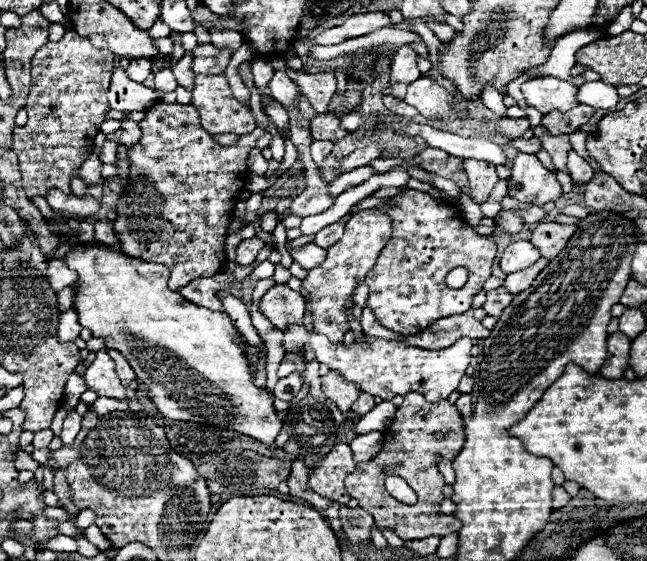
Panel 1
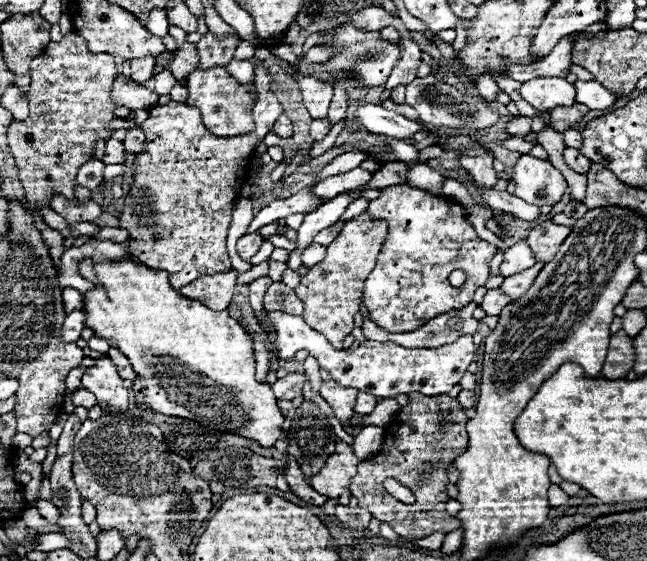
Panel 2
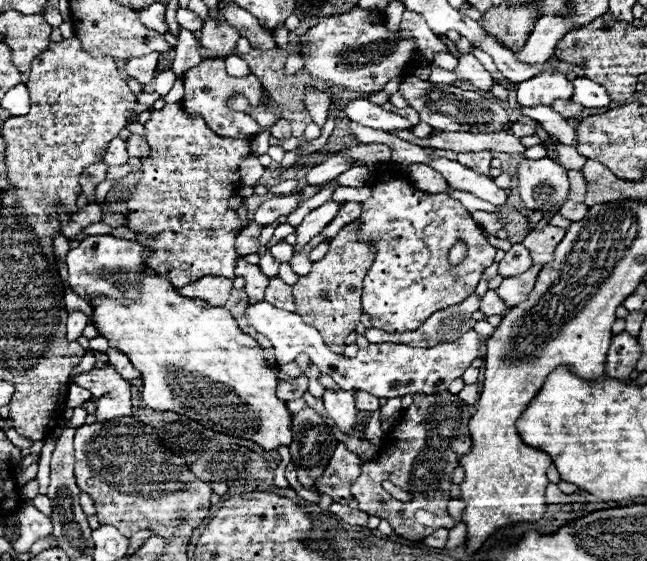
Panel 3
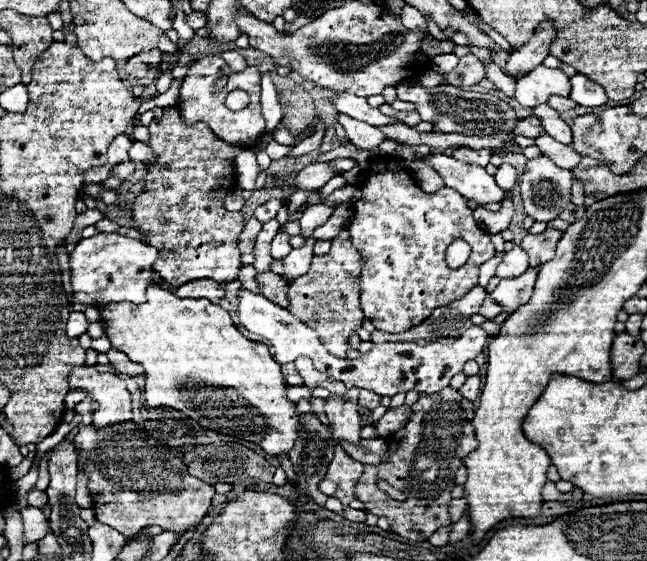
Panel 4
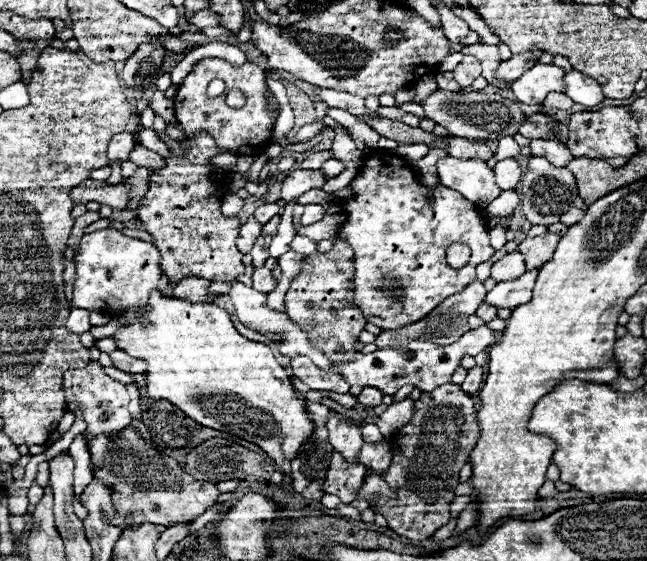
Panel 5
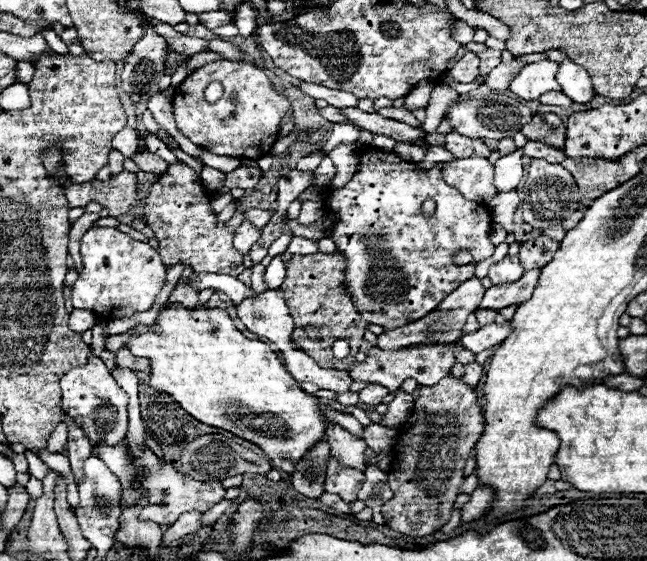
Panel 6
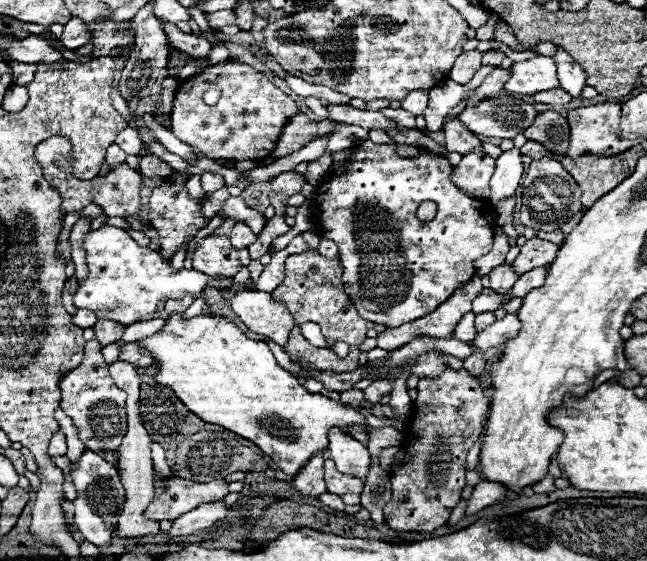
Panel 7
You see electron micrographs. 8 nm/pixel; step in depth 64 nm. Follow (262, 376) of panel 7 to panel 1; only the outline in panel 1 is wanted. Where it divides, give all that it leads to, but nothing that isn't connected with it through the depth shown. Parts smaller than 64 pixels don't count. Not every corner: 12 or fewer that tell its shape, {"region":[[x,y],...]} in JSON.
{"region":[[72,246],[74,310],[164,418],[274,442],[226,312],[162,264]]}

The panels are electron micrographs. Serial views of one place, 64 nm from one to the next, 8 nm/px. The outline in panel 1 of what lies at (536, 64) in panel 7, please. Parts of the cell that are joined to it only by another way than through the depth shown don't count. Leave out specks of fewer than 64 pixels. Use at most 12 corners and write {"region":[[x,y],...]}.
{"region":[[560,78],[522,84],[528,106],[548,114],[578,106],[578,86]]}

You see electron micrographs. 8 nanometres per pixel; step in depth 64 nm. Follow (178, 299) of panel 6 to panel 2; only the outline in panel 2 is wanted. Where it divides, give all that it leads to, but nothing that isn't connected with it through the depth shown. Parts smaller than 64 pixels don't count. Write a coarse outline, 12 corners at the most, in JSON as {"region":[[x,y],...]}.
{"region":[[236,270],[190,282],[180,294],[214,310],[230,304]]}

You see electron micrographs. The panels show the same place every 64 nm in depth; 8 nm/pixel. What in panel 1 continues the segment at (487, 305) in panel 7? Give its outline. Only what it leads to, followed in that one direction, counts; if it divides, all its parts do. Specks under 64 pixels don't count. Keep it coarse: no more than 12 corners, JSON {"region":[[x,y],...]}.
{"region":[[546,258],[526,270],[508,274],[504,288],[520,294],[542,272]]}

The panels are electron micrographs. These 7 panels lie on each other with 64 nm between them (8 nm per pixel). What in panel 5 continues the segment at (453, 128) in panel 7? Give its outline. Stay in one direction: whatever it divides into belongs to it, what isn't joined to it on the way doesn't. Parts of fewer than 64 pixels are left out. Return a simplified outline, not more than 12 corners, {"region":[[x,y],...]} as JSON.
{"region":[[450,136],[448,152],[456,158],[490,158],[482,142]]}

